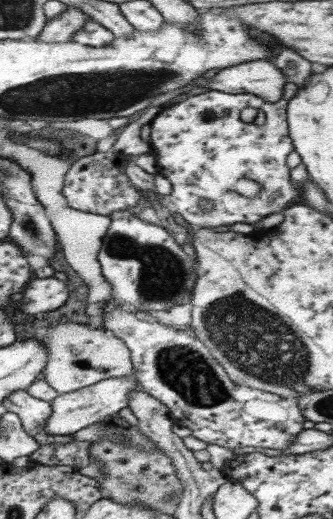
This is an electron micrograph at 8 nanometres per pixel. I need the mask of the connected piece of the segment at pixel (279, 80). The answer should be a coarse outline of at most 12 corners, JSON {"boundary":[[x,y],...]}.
{"boundary":[[265,60],[217,71],[199,88],[279,100],[285,78]]}

